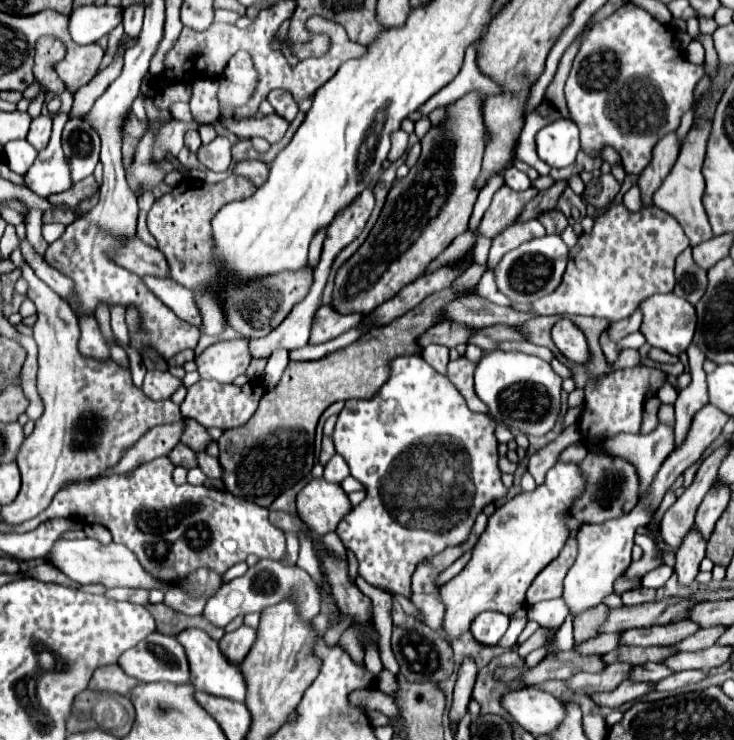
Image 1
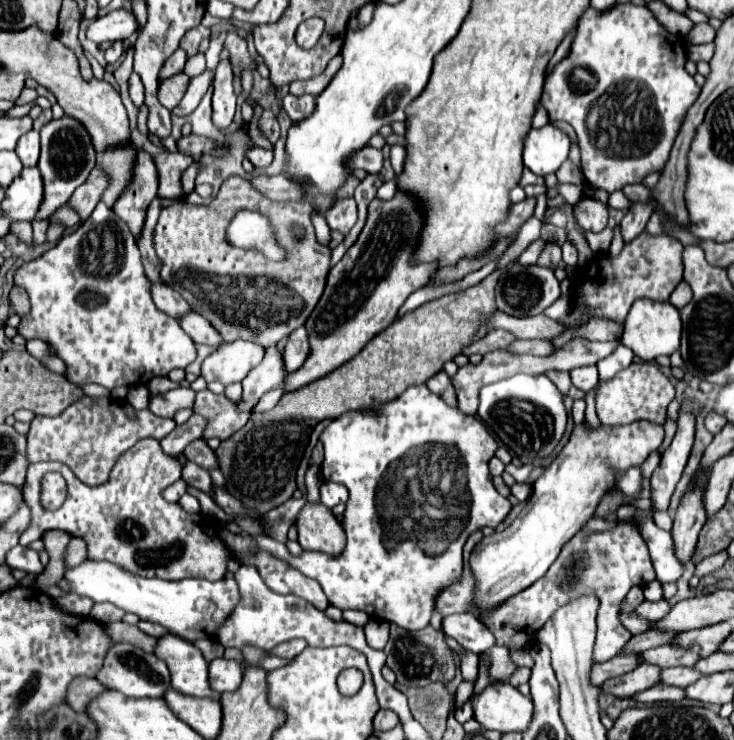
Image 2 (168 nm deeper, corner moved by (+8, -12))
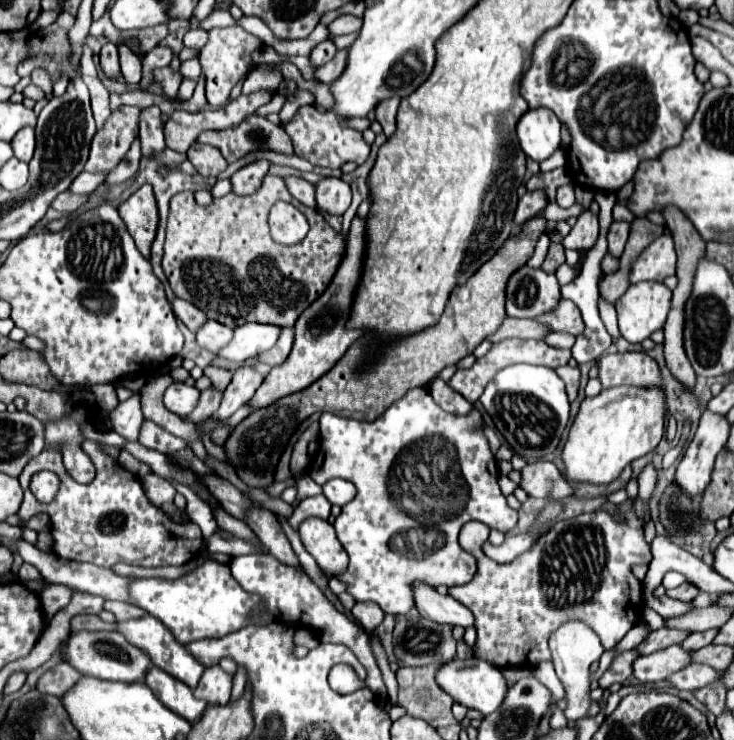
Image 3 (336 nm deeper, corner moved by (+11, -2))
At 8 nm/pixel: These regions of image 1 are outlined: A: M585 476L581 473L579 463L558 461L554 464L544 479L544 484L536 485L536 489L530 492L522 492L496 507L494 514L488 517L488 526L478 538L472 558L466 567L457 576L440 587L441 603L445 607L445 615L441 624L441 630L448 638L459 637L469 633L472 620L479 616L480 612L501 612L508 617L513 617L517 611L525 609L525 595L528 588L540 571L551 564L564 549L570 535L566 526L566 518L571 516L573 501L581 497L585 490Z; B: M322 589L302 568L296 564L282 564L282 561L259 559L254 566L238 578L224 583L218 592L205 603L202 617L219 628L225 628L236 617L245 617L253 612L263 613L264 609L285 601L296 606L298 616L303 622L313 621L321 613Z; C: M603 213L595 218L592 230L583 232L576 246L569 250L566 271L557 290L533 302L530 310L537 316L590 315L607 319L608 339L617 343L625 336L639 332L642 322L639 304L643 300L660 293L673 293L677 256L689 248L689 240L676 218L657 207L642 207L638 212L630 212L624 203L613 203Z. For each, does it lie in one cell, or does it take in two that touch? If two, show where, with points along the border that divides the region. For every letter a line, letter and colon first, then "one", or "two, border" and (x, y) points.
A: one
B: one
C: two, border (638, 309), (624, 319), (618, 319), (615, 322), (609, 323)

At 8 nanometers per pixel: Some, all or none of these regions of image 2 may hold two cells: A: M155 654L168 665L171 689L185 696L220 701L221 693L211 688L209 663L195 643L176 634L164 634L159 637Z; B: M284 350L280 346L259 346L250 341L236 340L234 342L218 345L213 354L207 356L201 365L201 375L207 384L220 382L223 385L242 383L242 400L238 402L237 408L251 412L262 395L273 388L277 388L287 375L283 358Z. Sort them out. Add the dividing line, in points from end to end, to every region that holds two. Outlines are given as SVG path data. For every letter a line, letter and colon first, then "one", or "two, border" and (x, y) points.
A: one
B: two, border (265, 347), (263, 358), (243, 378), (242, 382)

